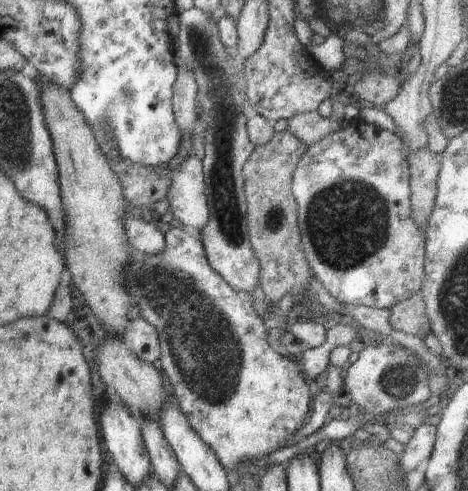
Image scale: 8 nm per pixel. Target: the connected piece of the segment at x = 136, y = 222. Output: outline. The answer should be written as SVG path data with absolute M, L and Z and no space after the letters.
M127 209L126 214L123 216L123 227L128 244L143 253L153 255L159 253L165 247L165 236L160 233L157 227L144 221L138 213L133 212L131 209Z

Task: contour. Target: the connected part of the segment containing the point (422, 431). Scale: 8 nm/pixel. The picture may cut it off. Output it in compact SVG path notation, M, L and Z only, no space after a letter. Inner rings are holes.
M430 424L416 425L412 440L405 445L405 449L399 457L399 466L404 474L414 470L420 463L428 460L431 455L437 427Z

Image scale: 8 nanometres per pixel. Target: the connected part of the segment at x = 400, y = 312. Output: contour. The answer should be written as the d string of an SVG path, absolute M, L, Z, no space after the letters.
M421 290L390 309L389 324L395 330L414 334L421 339L432 333Z

